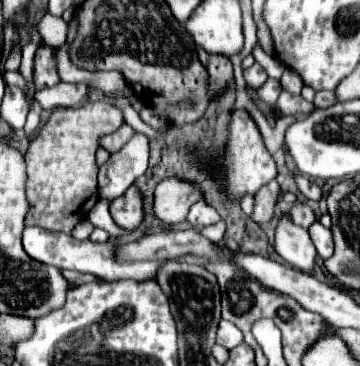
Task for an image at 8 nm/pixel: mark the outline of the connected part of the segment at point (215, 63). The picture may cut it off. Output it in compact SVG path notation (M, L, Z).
M197 48L197 54L199 54L199 60L201 64L207 68L209 72L209 86L211 86L211 98L227 86L227 82L233 80L233 68L231 68L231 62L229 58L225 56L213 56L213 54L207 54L203 48Z

